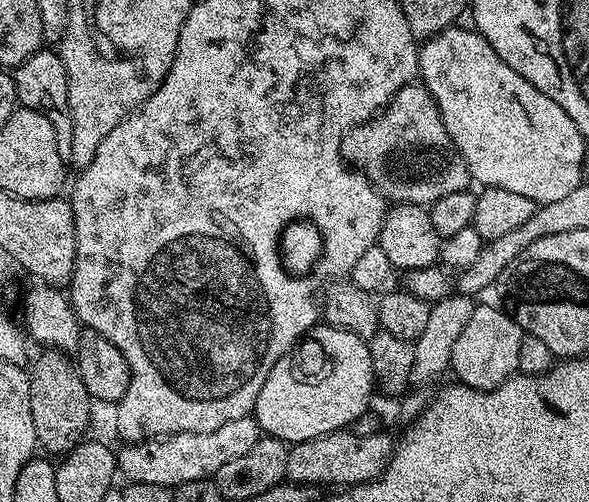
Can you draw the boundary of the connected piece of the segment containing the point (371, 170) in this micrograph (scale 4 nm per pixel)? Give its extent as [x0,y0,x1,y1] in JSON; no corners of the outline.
[341,84,471,208]

